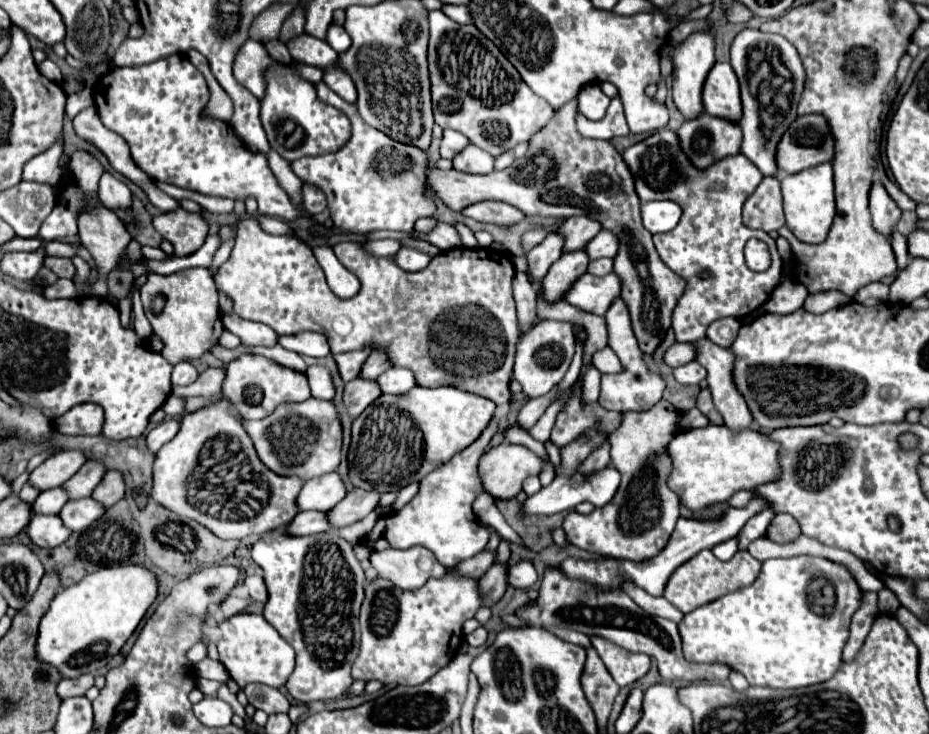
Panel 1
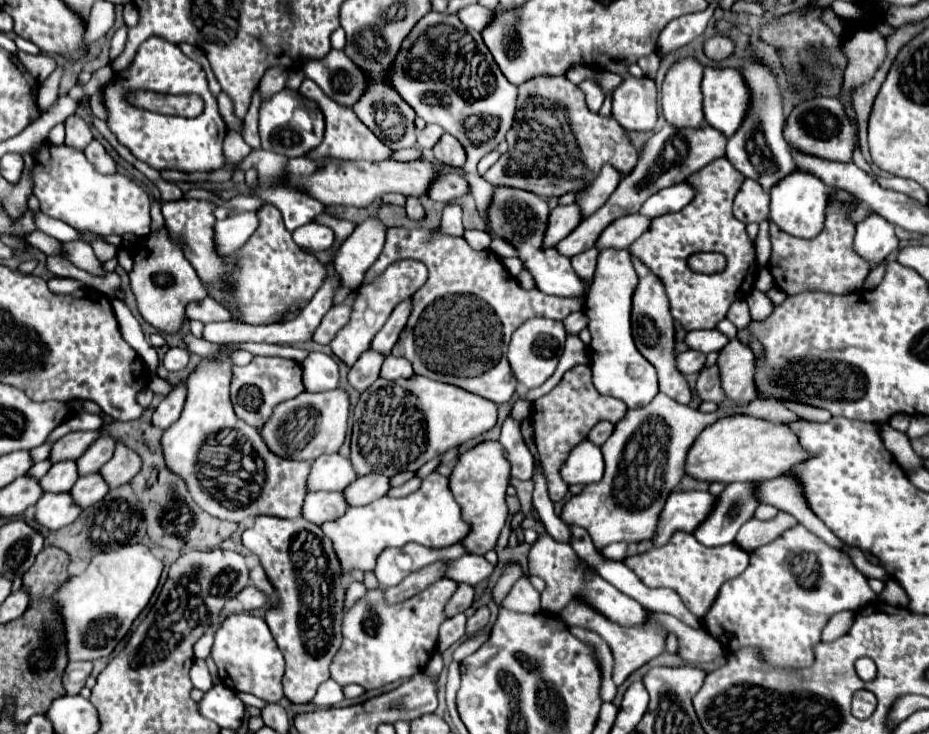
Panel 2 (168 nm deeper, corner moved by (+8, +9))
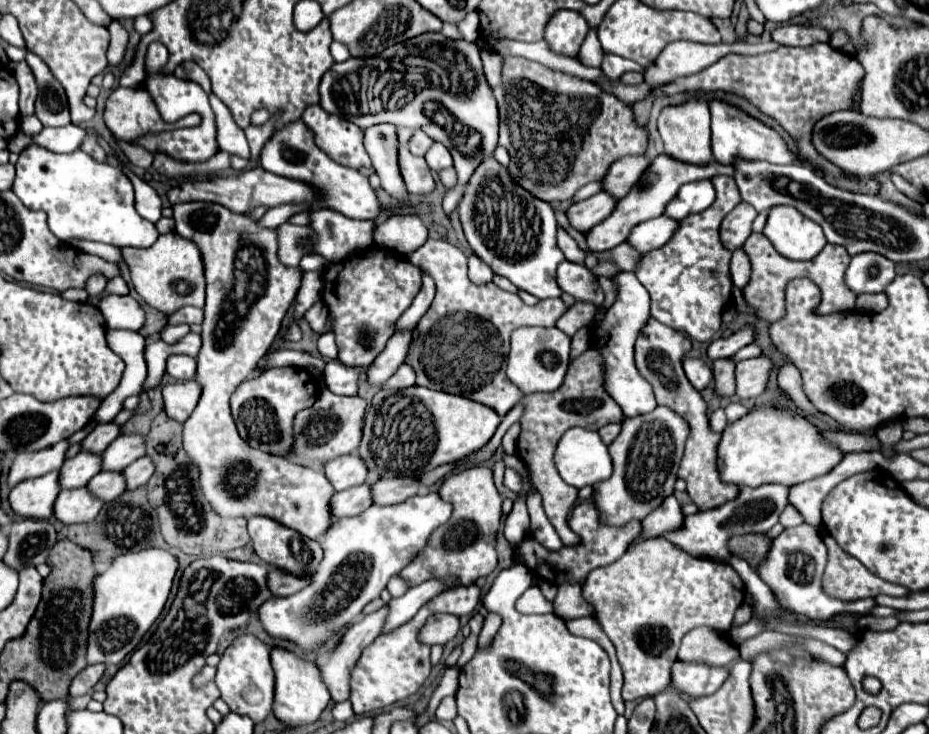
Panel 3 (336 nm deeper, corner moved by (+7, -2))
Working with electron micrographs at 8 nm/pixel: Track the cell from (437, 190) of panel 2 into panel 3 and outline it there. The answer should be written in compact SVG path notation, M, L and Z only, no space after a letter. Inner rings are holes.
M400 147L400 169L406 181L406 187L412 195L426 197L434 193L436 183L434 183L430 167L426 167L424 157L416 157L406 147Z

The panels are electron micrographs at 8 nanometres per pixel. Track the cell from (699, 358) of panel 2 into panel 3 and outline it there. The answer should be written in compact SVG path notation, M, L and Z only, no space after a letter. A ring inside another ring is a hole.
M686 357L684 359L684 371L686 371L688 381L698 391L702 391L712 381L712 369L702 359L690 359L690 357Z

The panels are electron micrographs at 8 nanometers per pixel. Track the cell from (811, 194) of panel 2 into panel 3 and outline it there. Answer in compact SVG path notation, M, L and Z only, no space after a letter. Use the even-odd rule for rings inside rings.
M776 205L770 209L764 235L778 247L778 253L794 261L812 259L826 245L822 227L792 205Z

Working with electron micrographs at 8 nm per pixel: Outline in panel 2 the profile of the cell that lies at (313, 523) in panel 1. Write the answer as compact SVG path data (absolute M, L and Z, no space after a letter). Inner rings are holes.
M309 492L303 504L303 518L313 524L323 524L327 520L339 518L347 508L349 504L345 502L343 492Z

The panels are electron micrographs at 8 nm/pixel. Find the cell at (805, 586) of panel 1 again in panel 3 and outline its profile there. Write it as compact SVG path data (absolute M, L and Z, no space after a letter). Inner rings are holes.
M798 525L784 529L774 541L768 551L768 555L758 565L760 579L772 589L772 593L778 597L778 603L798 615L810 617L810 619L828 619L836 613L858 613L868 615L870 609L876 605L874 599L856 599L856 601L844 601L828 595L822 589L822 575L826 567L826 545L822 543L822 537L816 529L810 525Z

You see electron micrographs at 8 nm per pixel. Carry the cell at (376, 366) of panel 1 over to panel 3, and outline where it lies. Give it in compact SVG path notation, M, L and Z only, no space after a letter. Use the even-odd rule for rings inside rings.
M424 275L424 285L422 285L420 293L416 295L414 303L412 303L412 305L402 313L402 317L396 321L396 333L400 333L400 331L412 331L412 329L418 325L420 317L428 311L432 299L434 299L434 293L436 293L434 281L430 281L430 277Z

